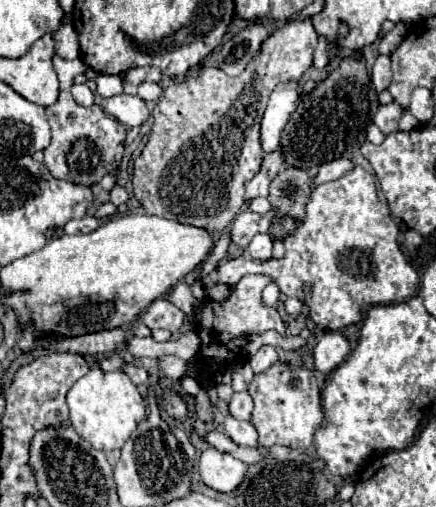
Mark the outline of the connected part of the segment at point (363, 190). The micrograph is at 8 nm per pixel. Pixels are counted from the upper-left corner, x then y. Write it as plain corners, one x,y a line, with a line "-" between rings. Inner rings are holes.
355,166
349,174
341,176
335,182
327,182
321,186
315,186
309,202
305,204
305,218
297,220
297,230
293,234
287,234
283,238
285,244
285,256
265,262
245,260
245,258
231,258
227,262
221,262
217,270
213,270
207,278
203,278
203,286
223,282
227,286
235,286
245,274
265,274
275,280
279,290
285,296
299,298
309,308
309,318
325,330
339,330
343,326
355,324
363,318
363,310
377,304
397,304
403,300
409,300
417,294
419,276
415,268
405,260
397,236
399,228
391,218
389,208
385,202
379,200
375,180
369,172
365,172
361,166
-
365,278
365,286
359,286
357,280

